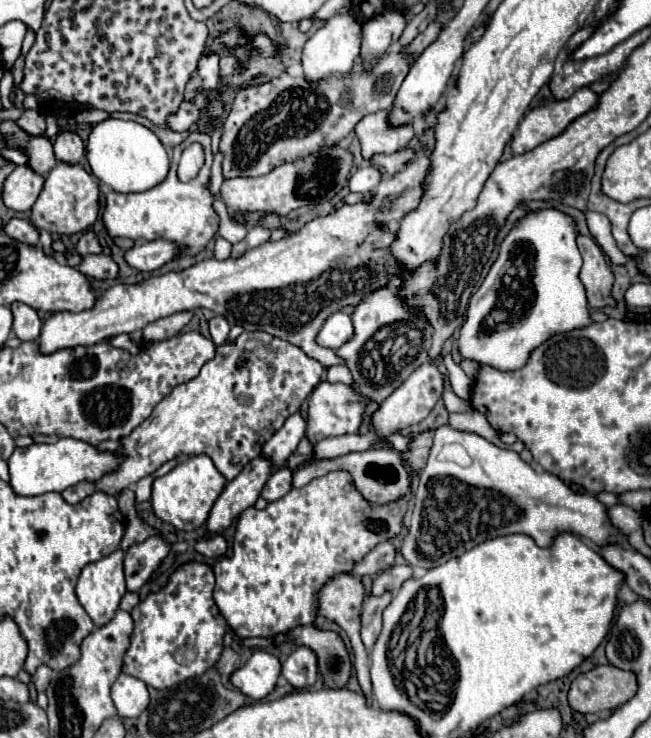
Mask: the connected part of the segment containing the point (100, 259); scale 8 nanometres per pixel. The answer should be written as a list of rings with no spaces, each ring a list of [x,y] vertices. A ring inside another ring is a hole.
[[[106,254],[84,256],[78,270],[84,276],[96,278],[96,280],[108,280],[108,278],[116,278],[118,276],[118,264],[110,256],[106,256]]]

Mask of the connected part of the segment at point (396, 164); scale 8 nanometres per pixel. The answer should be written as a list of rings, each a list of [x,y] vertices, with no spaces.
[[[404,148],[400,152],[394,152],[392,156],[374,156],[372,164],[378,166],[382,170],[382,174],[396,174],[400,172],[400,168],[404,168],[404,164],[412,162],[416,158],[416,152]]]

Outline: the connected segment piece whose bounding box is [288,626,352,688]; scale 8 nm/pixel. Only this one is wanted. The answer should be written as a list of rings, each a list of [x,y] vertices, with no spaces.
[[[298,626],[288,634],[296,646],[308,646],[318,656],[318,672],[328,688],[344,688],[352,674],[352,660],[342,638],[334,632],[316,630],[314,626]]]

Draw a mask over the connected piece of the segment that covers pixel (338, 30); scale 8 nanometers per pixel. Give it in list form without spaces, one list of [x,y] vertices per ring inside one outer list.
[[[338,14],[338,16],[330,18],[304,46],[302,68],[304,68],[306,80],[318,82],[318,80],[330,76],[332,72],[350,74],[354,60],[360,54],[360,42],[362,42],[362,24],[354,16]]]

